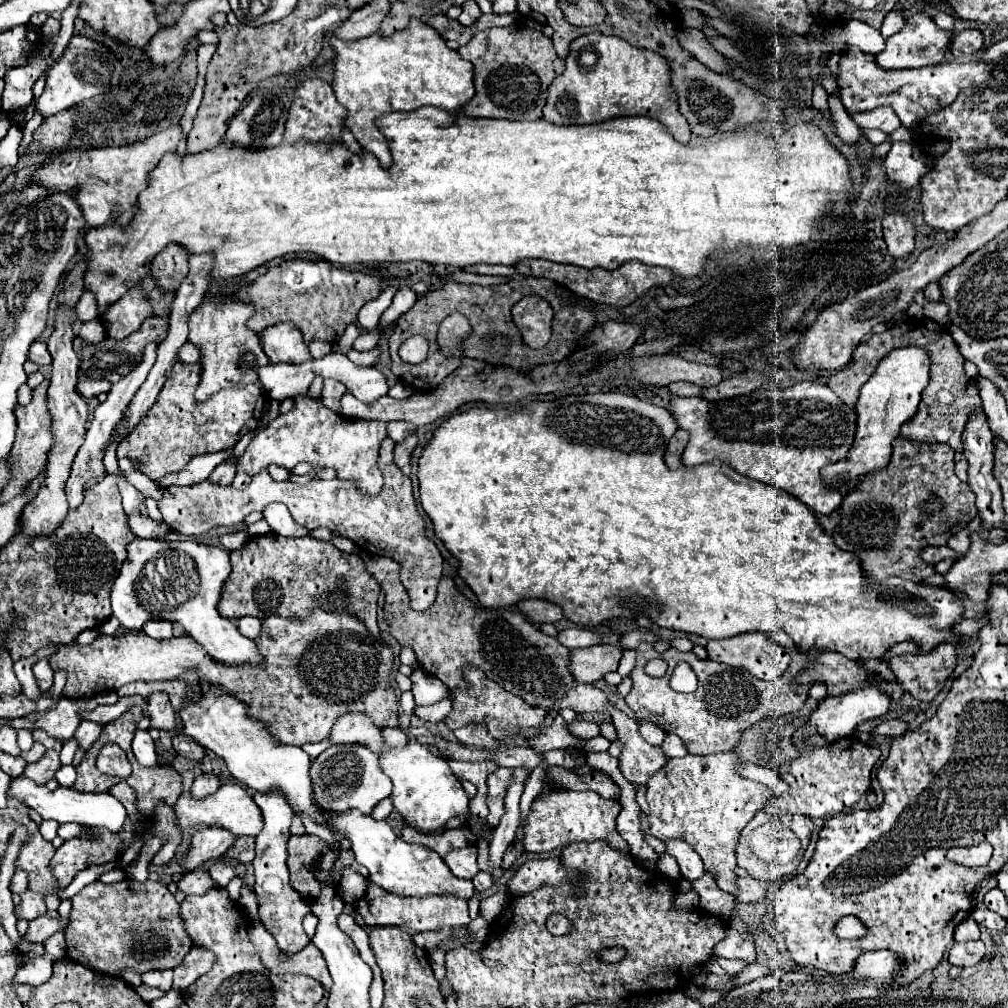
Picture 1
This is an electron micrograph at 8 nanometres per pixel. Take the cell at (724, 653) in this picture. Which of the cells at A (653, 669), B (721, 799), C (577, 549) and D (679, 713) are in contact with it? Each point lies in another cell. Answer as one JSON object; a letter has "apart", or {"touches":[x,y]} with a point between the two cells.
{"A":"apart","B":"apart","C":{"touches":[740,634]},"D":{"touches":[741,667]}}

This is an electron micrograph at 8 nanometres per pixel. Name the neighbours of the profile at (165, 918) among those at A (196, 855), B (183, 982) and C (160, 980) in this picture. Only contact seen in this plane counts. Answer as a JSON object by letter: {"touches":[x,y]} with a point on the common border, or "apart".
{"A":"apart","B":{"touches":[182,959]},"C":{"touches":[156,970]}}

